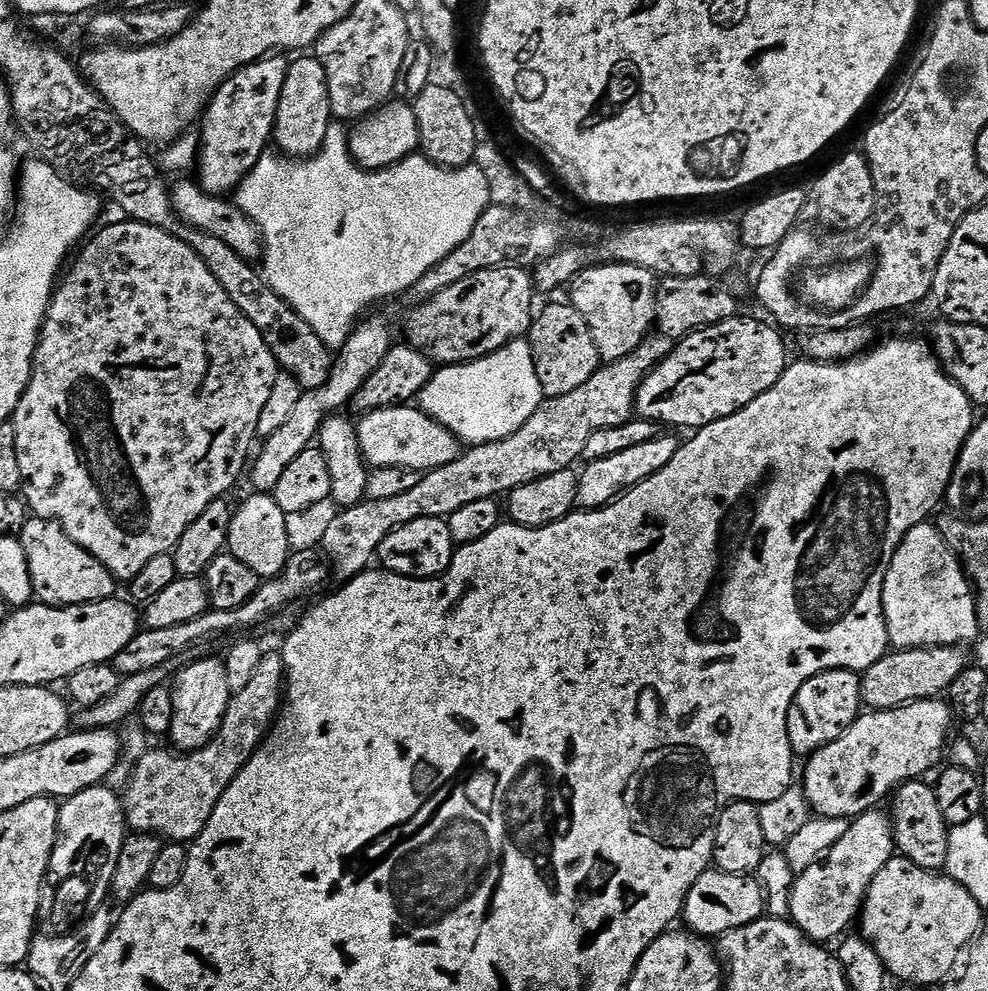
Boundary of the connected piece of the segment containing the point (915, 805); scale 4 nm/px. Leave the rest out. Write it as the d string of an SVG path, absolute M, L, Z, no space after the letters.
M923 779L910 780L900 785L891 797L890 815L892 832L896 836L896 851L914 862L919 868L940 870L948 863L948 833L950 825L942 818L942 810L938 807L936 789Z

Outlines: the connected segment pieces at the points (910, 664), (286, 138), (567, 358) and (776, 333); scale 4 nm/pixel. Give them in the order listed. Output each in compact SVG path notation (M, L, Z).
M905 648L889 651L874 666L870 666L860 678L860 697L872 710L901 708L919 700L935 700L943 697L948 687L969 667L970 660L964 657L965 649L951 648Z
M315 55L301 56L304 56L301 60L293 59L288 65L286 84L282 86L282 98L278 102L276 115L274 144L277 144L275 147L289 158L315 156L326 138L330 121L333 119L330 94L326 86L326 70L322 70Z
M571 303L548 304L541 312L539 309L526 339L545 397L561 396L570 394L570 390L578 390L578 386L583 386L590 379L590 374L600 369L602 361L598 346L594 346L590 326L586 326L586 318L582 318L582 314L578 314Z
M738 314L733 320L723 320L709 328L699 328L697 332L683 337L673 347L672 353L638 386L635 415L661 425L673 424L676 428L699 430L722 418L730 418L730 414L750 406L754 398L766 394L766 390L778 382L790 363L788 352L784 349L784 340L780 337L781 329L768 324Z

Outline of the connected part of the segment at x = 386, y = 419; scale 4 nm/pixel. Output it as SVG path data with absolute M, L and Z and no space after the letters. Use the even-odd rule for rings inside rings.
M393 406L363 413L356 426L356 437L372 468L398 466L423 474L454 462L462 451L462 442L450 429L416 406Z

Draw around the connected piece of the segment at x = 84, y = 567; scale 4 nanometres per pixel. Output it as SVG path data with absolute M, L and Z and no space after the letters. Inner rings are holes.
M29 518L26 526L22 526L22 534L19 538L22 542L22 550L26 550L26 562L30 562L30 578L34 582L34 597L39 603L50 604L54 608L65 608L75 604L110 600L117 595L118 581L110 574L110 570L106 570L106 566L102 566L102 562L98 562L94 554L82 550L82 546L73 542L56 524Z

